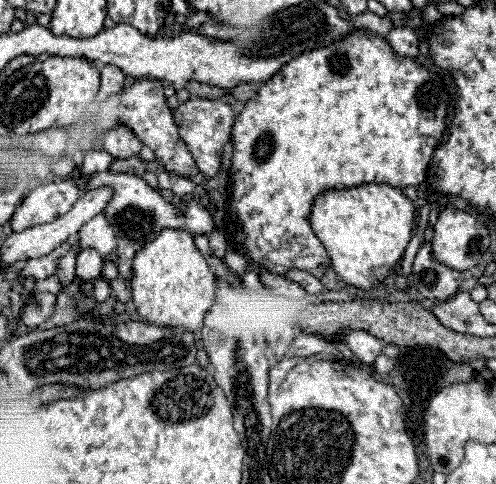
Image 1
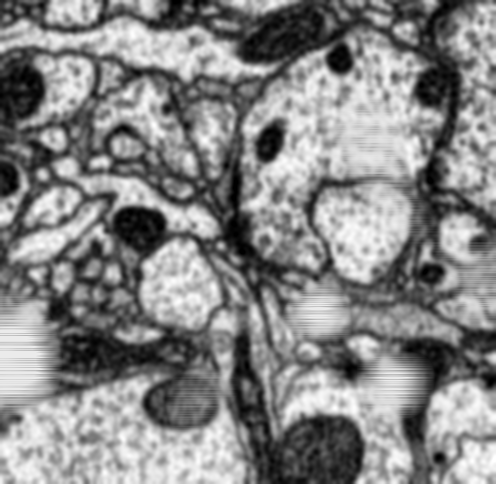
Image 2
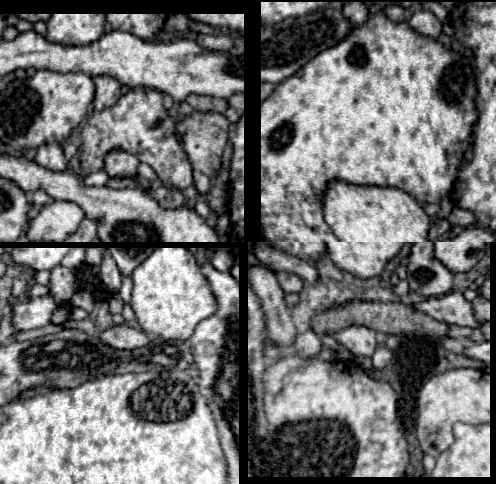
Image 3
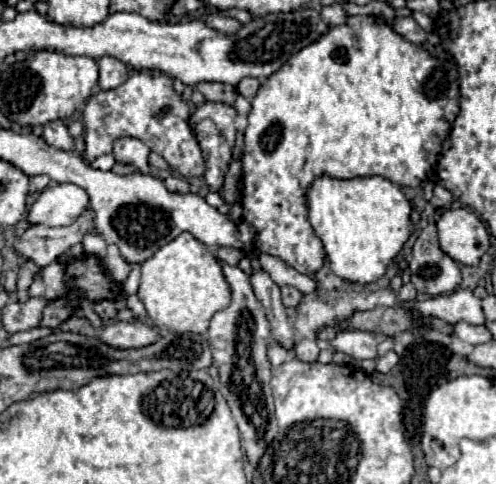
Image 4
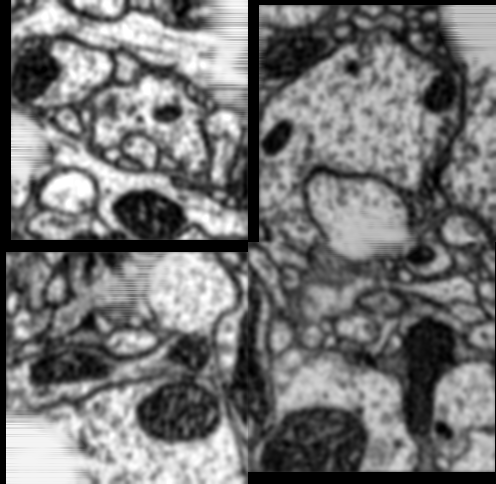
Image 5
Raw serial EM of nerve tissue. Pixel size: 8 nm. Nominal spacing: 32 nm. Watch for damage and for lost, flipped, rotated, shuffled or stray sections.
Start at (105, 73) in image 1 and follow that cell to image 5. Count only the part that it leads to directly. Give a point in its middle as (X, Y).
(128, 70)

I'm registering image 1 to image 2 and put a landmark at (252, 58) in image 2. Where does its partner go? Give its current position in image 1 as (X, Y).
(246, 61)

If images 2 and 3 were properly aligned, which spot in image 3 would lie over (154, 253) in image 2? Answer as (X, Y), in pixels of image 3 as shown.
(145, 261)

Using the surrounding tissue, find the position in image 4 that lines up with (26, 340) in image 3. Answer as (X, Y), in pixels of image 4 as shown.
(22, 341)

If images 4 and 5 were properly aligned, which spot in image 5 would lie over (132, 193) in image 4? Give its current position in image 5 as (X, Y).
(138, 187)

